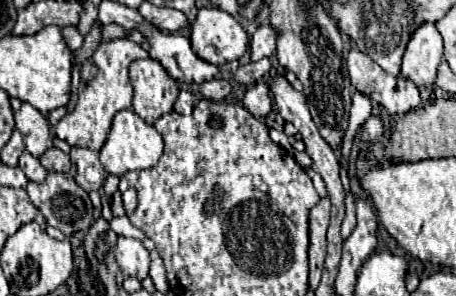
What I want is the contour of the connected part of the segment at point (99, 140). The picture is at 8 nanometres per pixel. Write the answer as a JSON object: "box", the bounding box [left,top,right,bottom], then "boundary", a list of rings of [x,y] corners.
{"box":[55,37,149,151],"boundary":[[[129,37],[113,39],[107,43],[101,43],[93,57],[89,57],[83,63],[81,69],[81,89],[77,105],[71,113],[67,113],[55,127],[55,135],[63,141],[67,141],[71,147],[87,147],[93,151],[99,151],[109,135],[113,115],[121,109],[131,109],[133,101],[133,87],[129,81],[129,63],[137,59],[147,59],[149,53],[131,41]]]}

